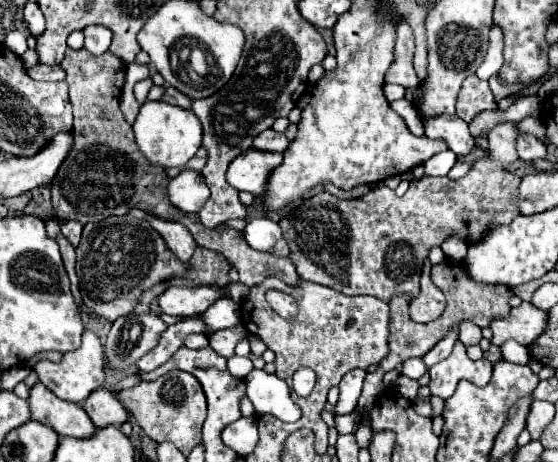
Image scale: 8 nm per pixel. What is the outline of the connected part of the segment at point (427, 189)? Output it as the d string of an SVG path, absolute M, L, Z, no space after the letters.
M514 122L498 124L488 134L488 154L460 180L424 176L412 180L404 196L396 196L384 184L356 200L340 200L328 192L312 196L280 222L300 278L348 296L376 296L382 302L390 302L398 294L418 296L422 262L432 246L440 246L452 232L476 242L494 224L508 224L518 216L516 186L520 186L520 178L504 168L518 160L516 136Z

